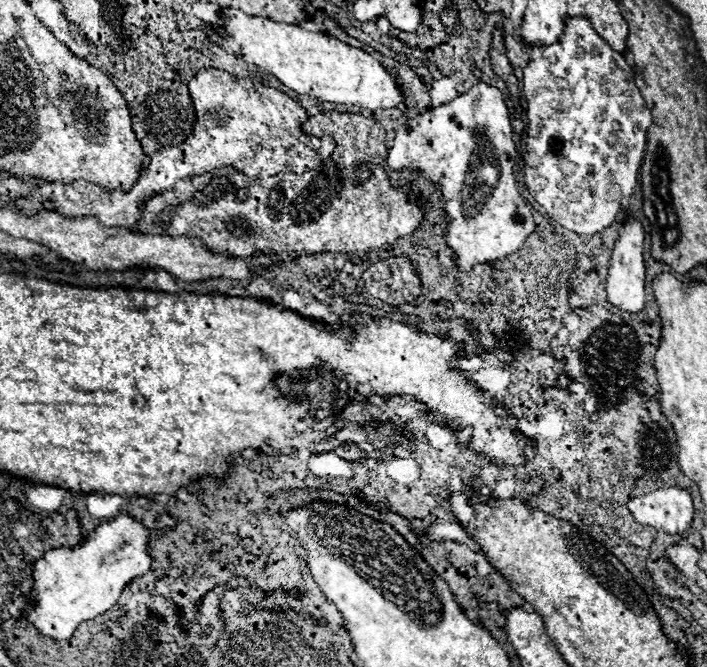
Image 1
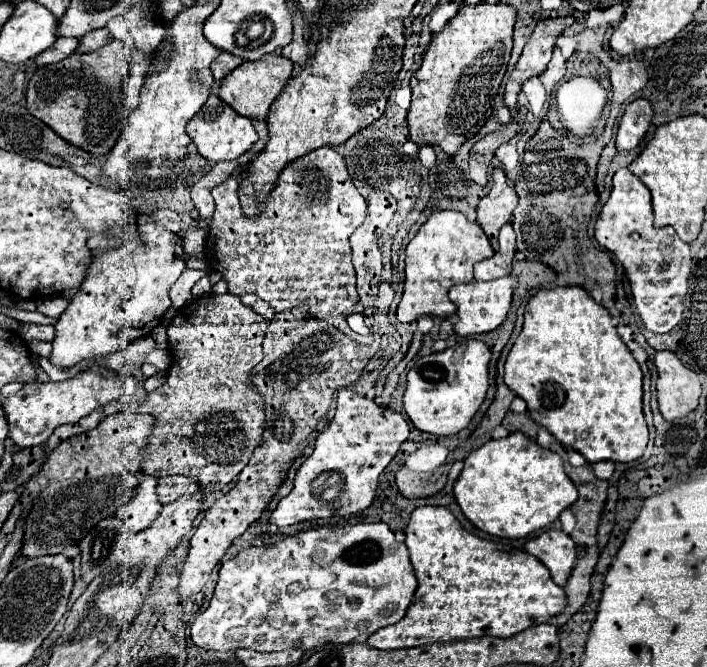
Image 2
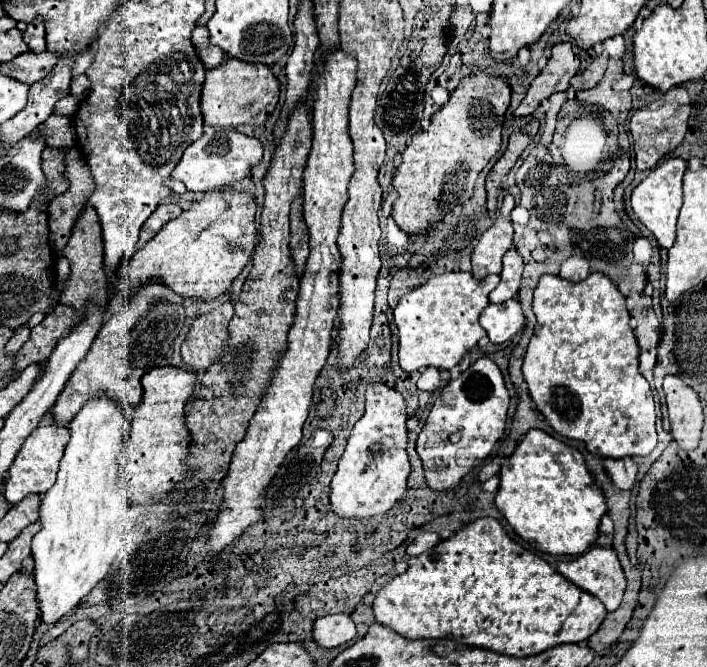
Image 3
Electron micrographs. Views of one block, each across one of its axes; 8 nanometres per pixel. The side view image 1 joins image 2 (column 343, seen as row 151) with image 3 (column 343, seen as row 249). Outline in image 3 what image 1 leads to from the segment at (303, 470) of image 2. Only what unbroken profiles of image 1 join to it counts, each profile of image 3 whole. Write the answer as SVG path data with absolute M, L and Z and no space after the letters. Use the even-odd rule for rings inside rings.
M368 384L366 412L352 428L338 470L330 482L330 512L338 518L366 520L386 514L406 494L410 462L406 454L406 404L398 390L386 384Z

